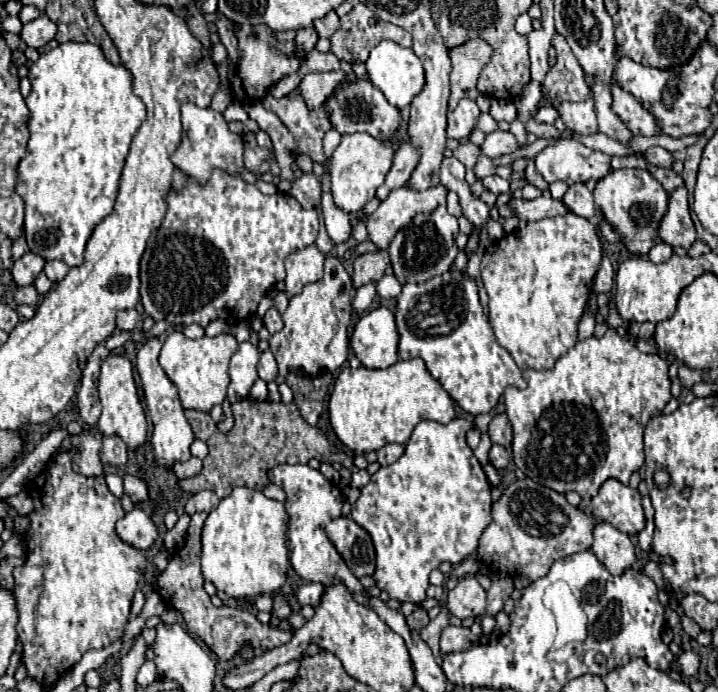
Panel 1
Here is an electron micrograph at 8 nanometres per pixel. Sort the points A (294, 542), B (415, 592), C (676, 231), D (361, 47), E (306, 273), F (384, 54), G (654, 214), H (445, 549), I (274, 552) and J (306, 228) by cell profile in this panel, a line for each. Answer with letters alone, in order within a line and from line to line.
A
B H
C
D
E
F
G
I
J

